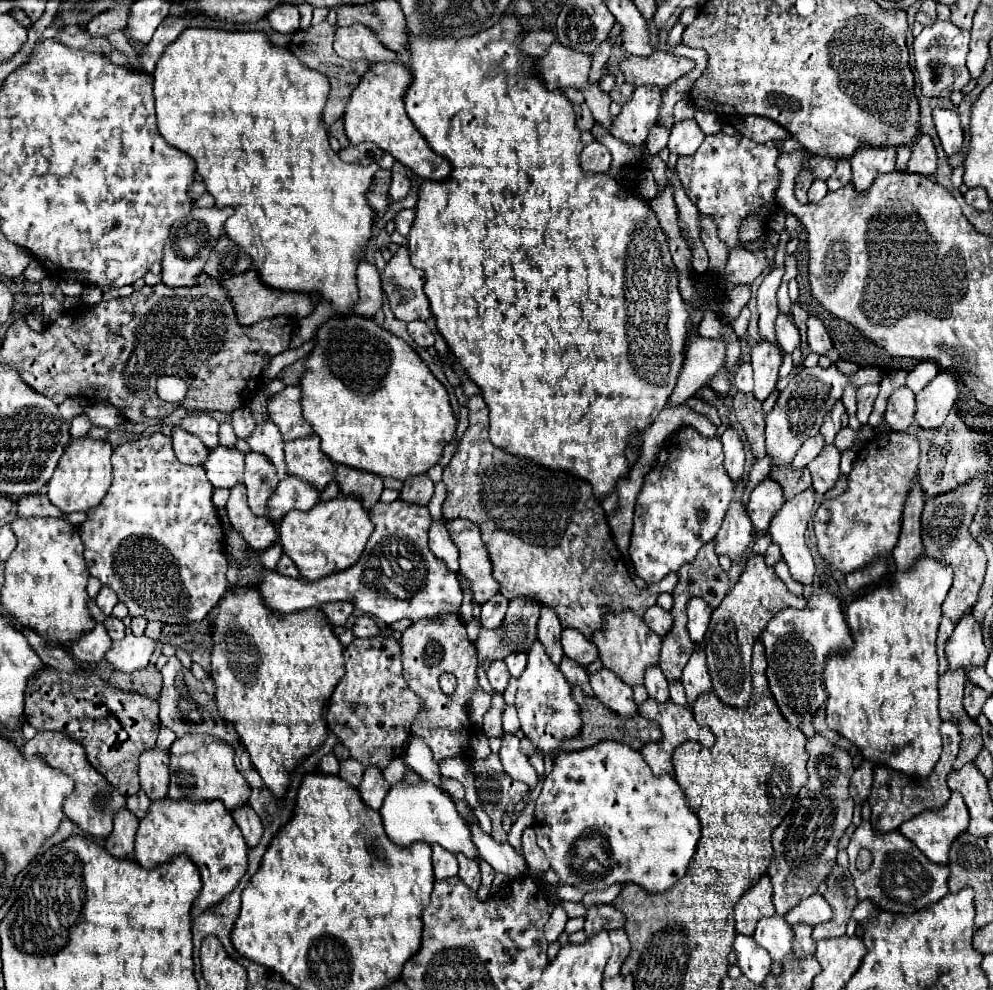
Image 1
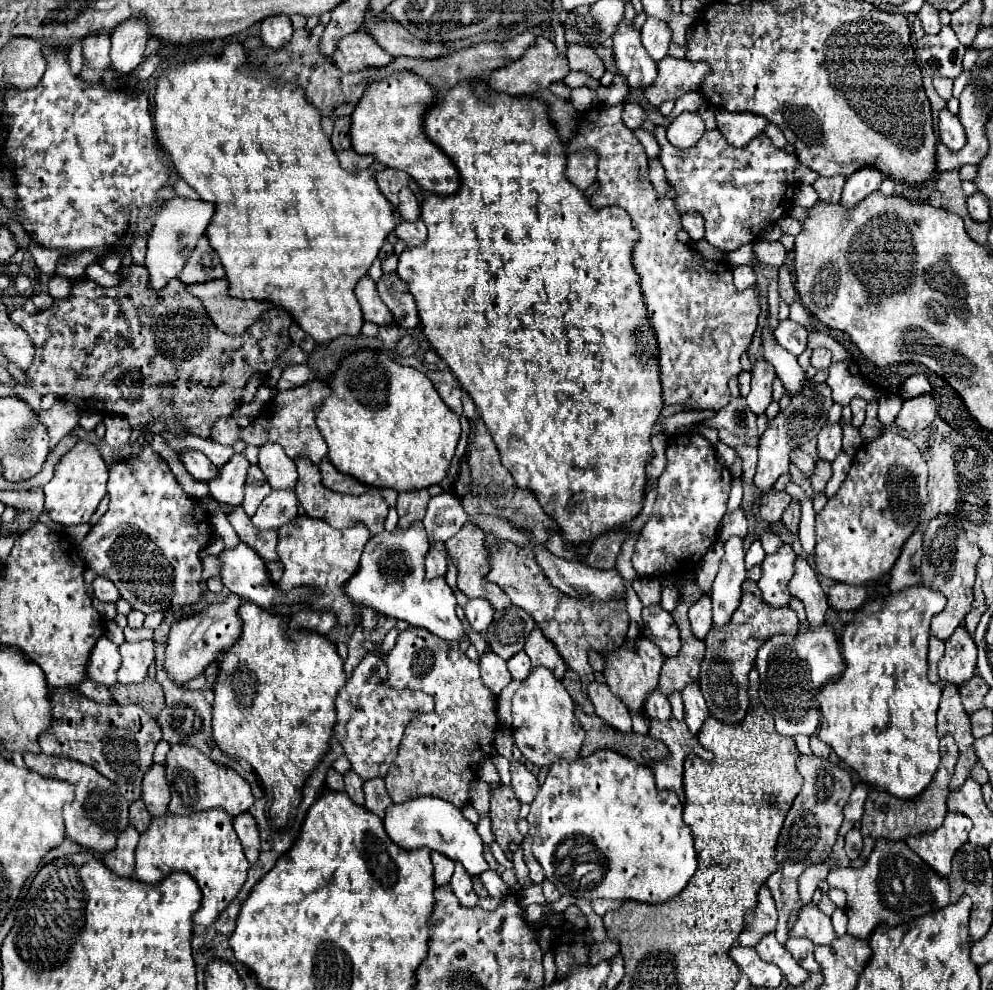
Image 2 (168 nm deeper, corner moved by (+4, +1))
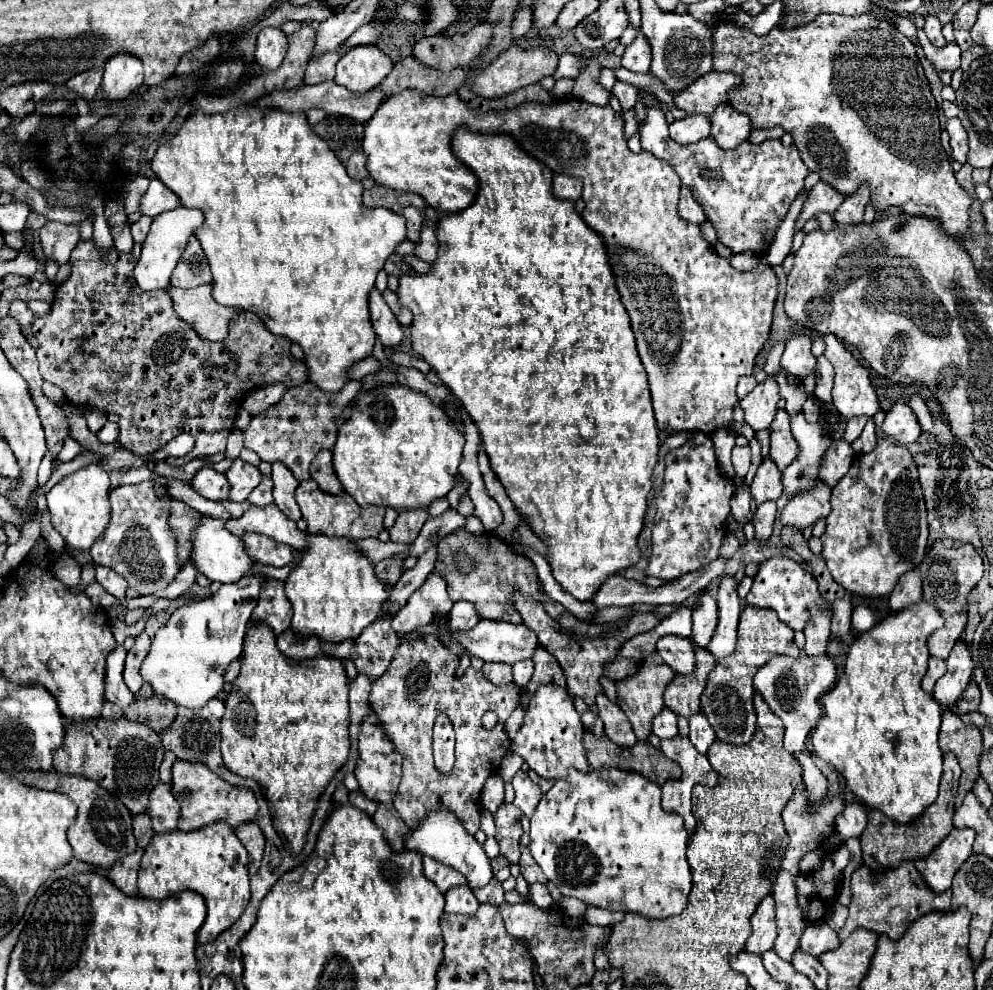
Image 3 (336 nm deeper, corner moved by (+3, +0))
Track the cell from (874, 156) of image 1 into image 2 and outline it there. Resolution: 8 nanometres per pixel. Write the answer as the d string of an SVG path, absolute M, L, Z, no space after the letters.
M861 168L859 172L851 174L845 182L841 204L845 208L853 208L859 204L859 200L867 198L871 192L875 192L883 182L883 174L875 168Z

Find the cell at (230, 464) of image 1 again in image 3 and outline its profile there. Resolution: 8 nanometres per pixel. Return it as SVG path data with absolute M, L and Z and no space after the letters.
M236 459L232 463L232 467L224 473L228 483L230 483L230 495L228 499L234 501L234 503L242 503L246 501L248 493L260 483L262 479L262 473L258 471L258 467L242 461L242 459Z

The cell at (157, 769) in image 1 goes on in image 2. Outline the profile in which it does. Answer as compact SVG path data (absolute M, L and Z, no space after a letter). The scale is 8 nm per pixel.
M153 764L143 778L143 798L141 798L153 816L167 814L167 806L171 800L169 786L165 782L165 768Z

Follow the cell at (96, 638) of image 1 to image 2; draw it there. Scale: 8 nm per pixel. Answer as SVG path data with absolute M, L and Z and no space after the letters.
M99 638L91 652L91 660L87 664L87 676L93 678L93 682L99 682L103 686L115 686L117 684L117 670L121 666L119 650L109 638Z

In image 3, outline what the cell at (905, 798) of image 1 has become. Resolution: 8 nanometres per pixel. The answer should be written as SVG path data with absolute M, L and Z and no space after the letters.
M952 751L944 753L944 775L940 781L940 793L932 805L926 807L926 811L916 817L912 823L896 823L888 819L880 811L870 811L868 813L868 825L864 833L860 835L862 843L862 855L864 855L864 865L872 869L872 873L888 867L896 867L904 859L916 859L928 855L950 831L952 831L952 815L954 815L954 795L958 791L958 779L960 779L960 765L958 759Z

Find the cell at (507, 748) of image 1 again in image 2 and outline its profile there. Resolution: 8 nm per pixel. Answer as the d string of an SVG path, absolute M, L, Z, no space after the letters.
M511 762L511 778L513 778L513 790L515 790L515 798L521 804L529 804L533 802L537 790L539 790L539 782L535 778L535 774L531 770L527 770L527 766L523 766L521 762Z

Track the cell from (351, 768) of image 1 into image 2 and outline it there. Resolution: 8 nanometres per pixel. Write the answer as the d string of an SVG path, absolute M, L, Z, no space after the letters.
M347 772L345 774L345 794L359 806L363 806L365 798L363 798L363 782L355 772Z

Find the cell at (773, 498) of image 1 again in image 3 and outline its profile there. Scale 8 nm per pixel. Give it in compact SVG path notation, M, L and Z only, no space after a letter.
M816 481L810 491L794 495L782 509L780 519L784 525L794 525L800 531L814 525L816 519L830 513L830 487L824 481Z

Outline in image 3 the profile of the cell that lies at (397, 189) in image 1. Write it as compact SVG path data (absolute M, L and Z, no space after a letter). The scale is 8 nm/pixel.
M404 207L402 215L406 217L406 227L408 227L408 239L416 241L420 237L420 227L422 227L422 215L416 207Z

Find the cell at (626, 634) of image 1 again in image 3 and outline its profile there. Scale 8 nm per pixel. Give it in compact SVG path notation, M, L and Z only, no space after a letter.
M654 651L654 653L650 653L650 655L642 661L640 669L636 671L636 675L632 675L632 677L616 683L616 691L618 691L616 703L620 705L620 709L622 709L622 711L626 713L626 717L630 719L638 741L646 741L646 737L650 735L652 717L654 717L656 713L660 713L660 709L664 707L662 693L664 693L664 687L672 681L672 677L674 677L674 671L672 671L672 669L660 659L660 655Z

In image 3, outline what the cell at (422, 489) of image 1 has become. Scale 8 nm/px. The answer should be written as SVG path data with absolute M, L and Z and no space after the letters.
M428 507L404 509L400 511L394 527L390 529L390 541L394 543L414 543L420 533L420 527L428 519Z

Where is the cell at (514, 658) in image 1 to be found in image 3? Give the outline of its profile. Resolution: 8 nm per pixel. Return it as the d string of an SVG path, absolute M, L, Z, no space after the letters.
M524 659L524 661L514 663L512 669L514 669L514 683L516 683L518 687L522 687L522 685L526 685L526 683L530 681L532 671L534 671L534 665L532 665L530 659Z

